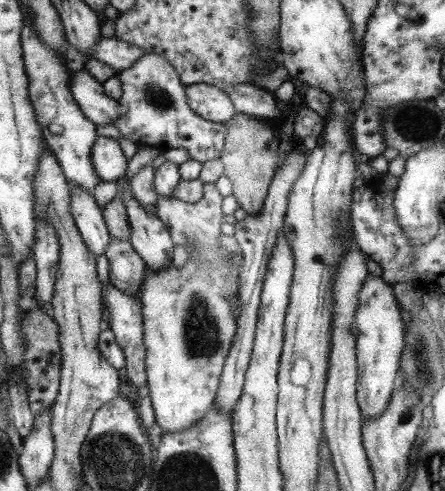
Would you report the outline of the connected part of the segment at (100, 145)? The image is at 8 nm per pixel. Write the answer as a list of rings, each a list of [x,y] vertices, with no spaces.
[[[99,136],[92,147],[91,161],[103,181],[116,183],[121,176],[125,176],[129,160],[120,143],[112,137]]]

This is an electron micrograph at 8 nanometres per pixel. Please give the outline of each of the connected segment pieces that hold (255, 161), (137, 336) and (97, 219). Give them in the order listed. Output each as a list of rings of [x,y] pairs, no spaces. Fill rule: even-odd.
[[[236,113],[225,134],[221,159],[226,175],[233,184],[232,195],[236,197],[239,208],[244,208],[247,216],[259,213],[269,191],[280,160],[280,148],[274,138],[272,126],[268,126],[261,118],[249,114]]]
[[[108,282],[103,284],[102,288],[102,302],[103,306],[106,306],[106,312],[109,314],[110,321],[108,323],[108,329],[112,330],[115,335],[115,340],[122,352],[125,354],[125,367],[128,378],[132,381],[134,386],[138,388],[147,384],[147,372],[146,372],[146,355],[147,348],[144,346],[144,324],[142,315],[142,306],[138,298],[132,297],[132,295],[126,295],[126,293],[116,289],[116,286]]]
[[[71,186],[71,213],[88,250],[98,256],[105,254],[111,234],[93,195],[79,186]]]

